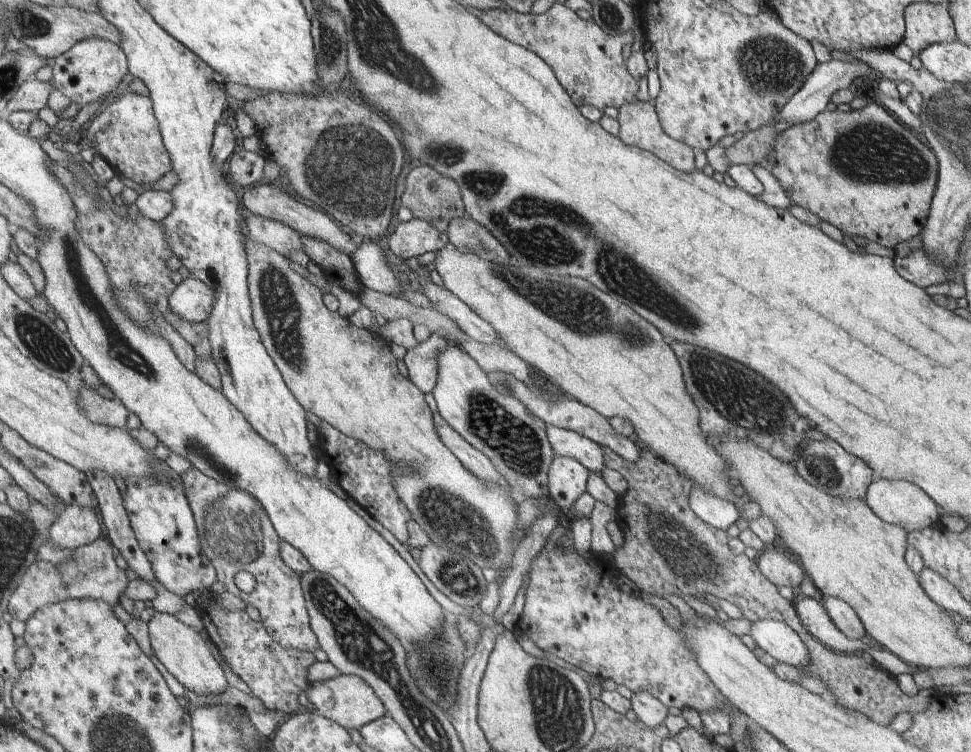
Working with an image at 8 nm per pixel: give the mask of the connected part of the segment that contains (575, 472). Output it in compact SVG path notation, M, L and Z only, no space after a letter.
M554 457L549 470L549 494L557 506L568 510L576 499L587 492L590 471L578 460L570 457Z

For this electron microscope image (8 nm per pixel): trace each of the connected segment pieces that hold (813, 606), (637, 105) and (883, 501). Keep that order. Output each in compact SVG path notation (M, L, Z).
M800 596L794 601L799 619L804 628L824 646L828 646L836 652L846 654L860 653L863 643L860 640L852 640L832 622L820 598L808 598Z
M634 101L623 104L618 109L617 121L619 122L618 134L624 144L651 152L658 156L658 158L665 160L670 166L676 168L676 170L685 173L693 173L696 170L693 148L685 142L673 139L664 132L655 106L648 103L648 101Z
M874 478L868 485L864 499L878 518L902 527L907 533L939 524L940 514L938 514L937 504L927 495L927 492L909 480Z

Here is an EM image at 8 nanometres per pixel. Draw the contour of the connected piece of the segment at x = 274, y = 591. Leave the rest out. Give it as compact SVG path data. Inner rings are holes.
M197 468L188 469L180 477L186 487L194 520L200 525L198 533L205 535L208 557L218 582L225 584L226 590L241 598L245 605L258 608L261 621L274 640L287 649L310 652L320 649L317 636L311 629L301 575L281 559L281 538L271 525L266 509L235 487L225 489Z

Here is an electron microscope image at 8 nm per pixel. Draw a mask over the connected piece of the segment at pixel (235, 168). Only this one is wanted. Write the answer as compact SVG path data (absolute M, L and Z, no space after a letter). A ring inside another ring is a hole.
M238 150L226 162L227 180L231 185L250 186L258 180L264 181L266 158L255 152Z

